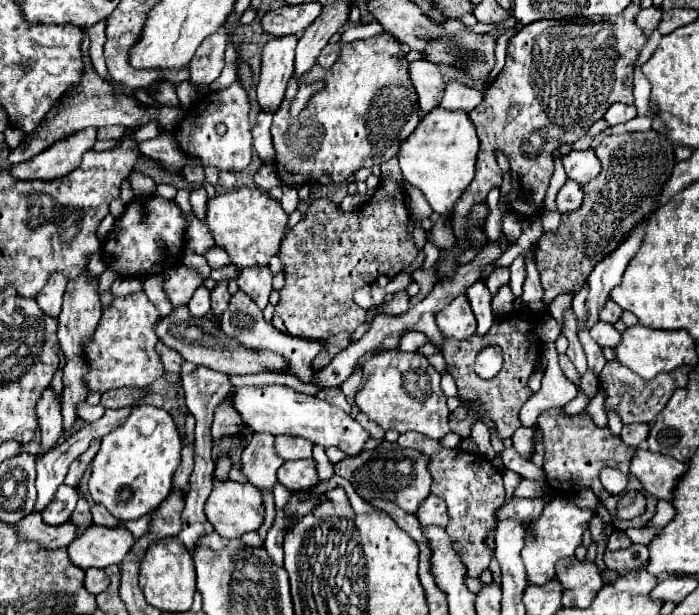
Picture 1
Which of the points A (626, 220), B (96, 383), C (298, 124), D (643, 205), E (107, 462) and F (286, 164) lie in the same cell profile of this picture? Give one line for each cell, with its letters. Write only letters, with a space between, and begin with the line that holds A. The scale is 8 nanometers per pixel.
A D
B
C F
E

